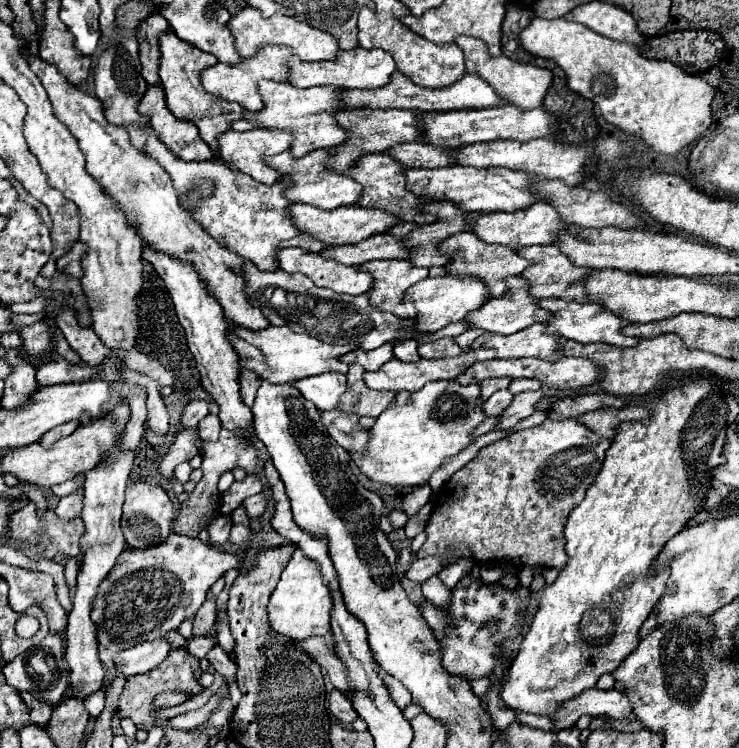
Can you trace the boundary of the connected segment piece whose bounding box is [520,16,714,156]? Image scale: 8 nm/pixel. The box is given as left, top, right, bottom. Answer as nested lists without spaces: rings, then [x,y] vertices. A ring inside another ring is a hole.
[[[538,16],[520,32],[520,44],[534,56],[554,60],[566,72],[568,86],[590,98],[608,124],[644,140],[658,154],[678,154],[714,122],[710,106],[714,90],[706,80],[686,74],[672,62],[644,58],[634,44],[604,38],[566,18],[544,20]]]

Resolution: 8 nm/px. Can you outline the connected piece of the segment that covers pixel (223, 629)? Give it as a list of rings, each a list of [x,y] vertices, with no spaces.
[[[222,614],[222,620],[216,622],[218,624],[218,646],[224,648],[228,654],[234,654],[234,638],[230,634],[230,628],[228,628],[228,618]]]

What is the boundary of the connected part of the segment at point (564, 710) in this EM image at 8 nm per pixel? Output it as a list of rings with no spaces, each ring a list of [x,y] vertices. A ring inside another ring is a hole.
[[[592,688],[588,692],[582,692],[582,696],[574,696],[568,700],[568,704],[560,704],[560,712],[552,718],[554,732],[572,728],[576,720],[582,716],[610,716],[616,720],[634,720],[632,704],[624,692],[618,690],[598,690]]]

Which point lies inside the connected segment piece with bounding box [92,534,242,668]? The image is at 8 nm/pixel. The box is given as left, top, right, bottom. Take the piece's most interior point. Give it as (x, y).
(151, 591)

